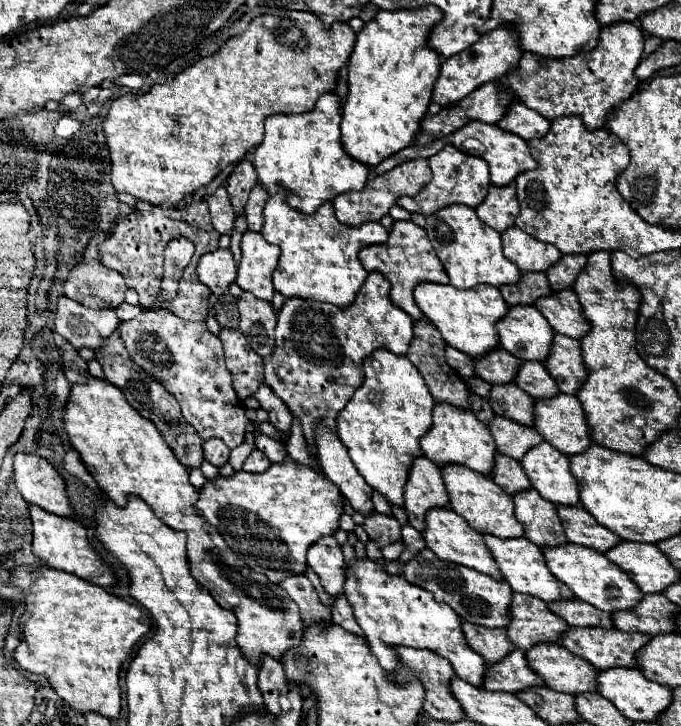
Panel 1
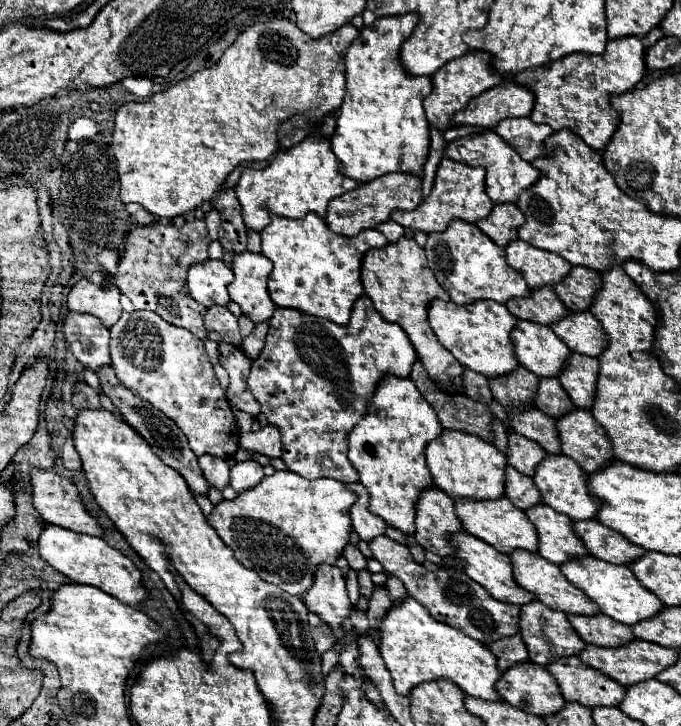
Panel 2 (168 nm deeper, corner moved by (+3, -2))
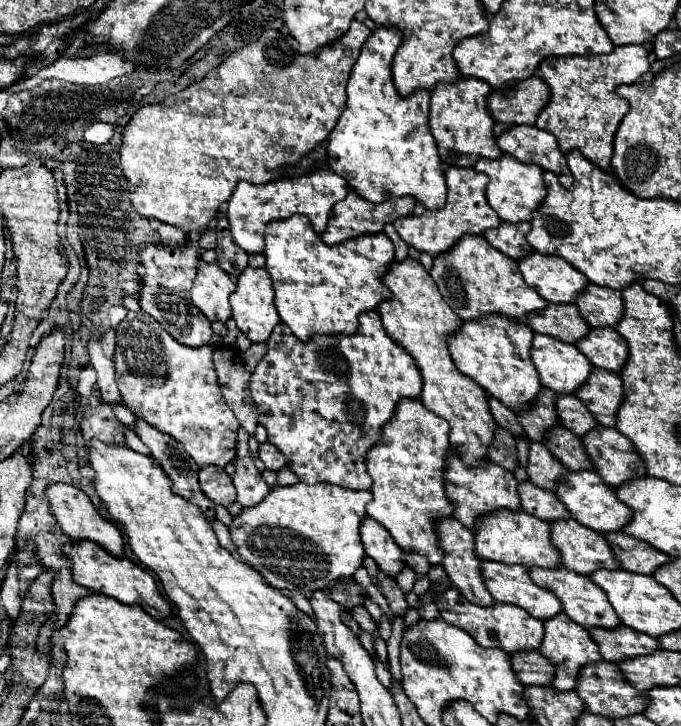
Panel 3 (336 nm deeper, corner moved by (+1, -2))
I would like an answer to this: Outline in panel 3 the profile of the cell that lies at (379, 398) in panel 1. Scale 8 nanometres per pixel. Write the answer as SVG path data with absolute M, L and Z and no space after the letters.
M402 398L390 422L382 426L380 442L366 452L366 466L372 478L372 500L366 512L392 534L402 550L420 552L428 556L430 564L442 562L434 520L452 514L452 506L444 496L442 478L448 446L448 424L426 410L418 398Z

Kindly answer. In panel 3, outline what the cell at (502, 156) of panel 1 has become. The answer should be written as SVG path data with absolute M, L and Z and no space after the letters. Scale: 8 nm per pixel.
M502 154L496 160L480 158L473 168L477 172L484 172L488 176L489 182L486 186L488 204L506 222L516 224L516 222L530 220L532 210L536 210L546 196L546 188L544 188L544 180L542 180L542 168L534 166L534 164L522 164L510 154Z

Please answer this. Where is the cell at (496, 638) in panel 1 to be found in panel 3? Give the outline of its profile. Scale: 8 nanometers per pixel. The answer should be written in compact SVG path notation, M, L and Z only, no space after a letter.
M520 650L510 654L510 664L516 678L522 684L550 684L554 678L554 666L538 650Z

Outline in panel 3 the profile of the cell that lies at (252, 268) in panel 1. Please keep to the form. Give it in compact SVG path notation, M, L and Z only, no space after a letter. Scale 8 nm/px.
M246 266L238 274L238 284L236 290L230 294L230 304L232 304L232 318L236 320L238 328L246 332L246 336L252 342L266 342L272 328L280 322L280 316L274 306L274 290L272 290L272 280L266 268L250 268Z

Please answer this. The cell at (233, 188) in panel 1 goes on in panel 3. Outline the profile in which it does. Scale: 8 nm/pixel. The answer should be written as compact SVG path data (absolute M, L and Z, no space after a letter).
M226 216L218 218L216 232L218 232L218 246L216 246L218 266L224 272L232 274L232 276L240 274L240 270L244 270L244 266L248 264L248 254L238 244L232 242L230 226L228 226L228 218Z

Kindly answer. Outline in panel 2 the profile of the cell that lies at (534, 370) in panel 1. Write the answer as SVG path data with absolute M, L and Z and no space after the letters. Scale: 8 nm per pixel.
M542 378L540 380L540 388L536 392L534 406L552 418L560 418L574 408L568 392L562 390L562 384L558 382L558 378Z

